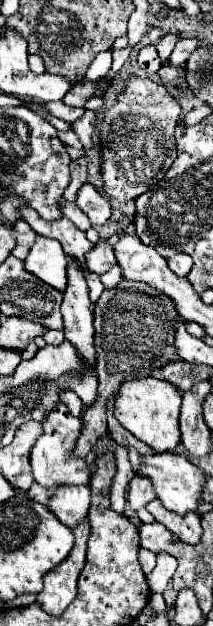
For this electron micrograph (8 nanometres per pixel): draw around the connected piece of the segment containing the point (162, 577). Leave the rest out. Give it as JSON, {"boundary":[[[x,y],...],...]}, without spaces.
{"boundary":[[[159,552],[157,554],[157,566],[147,576],[147,584],[149,584],[151,592],[159,592],[161,594],[165,590],[165,586],[169,584],[169,580],[173,578],[175,568],[177,568],[177,560],[167,552]]]}

